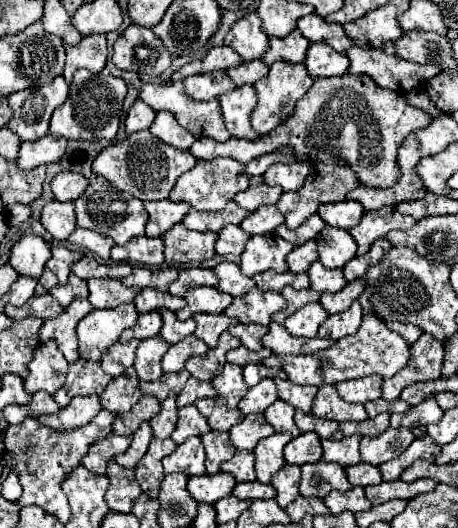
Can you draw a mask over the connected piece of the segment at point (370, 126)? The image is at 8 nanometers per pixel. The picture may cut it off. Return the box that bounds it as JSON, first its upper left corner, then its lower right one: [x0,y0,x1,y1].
[190,75,432,187]

